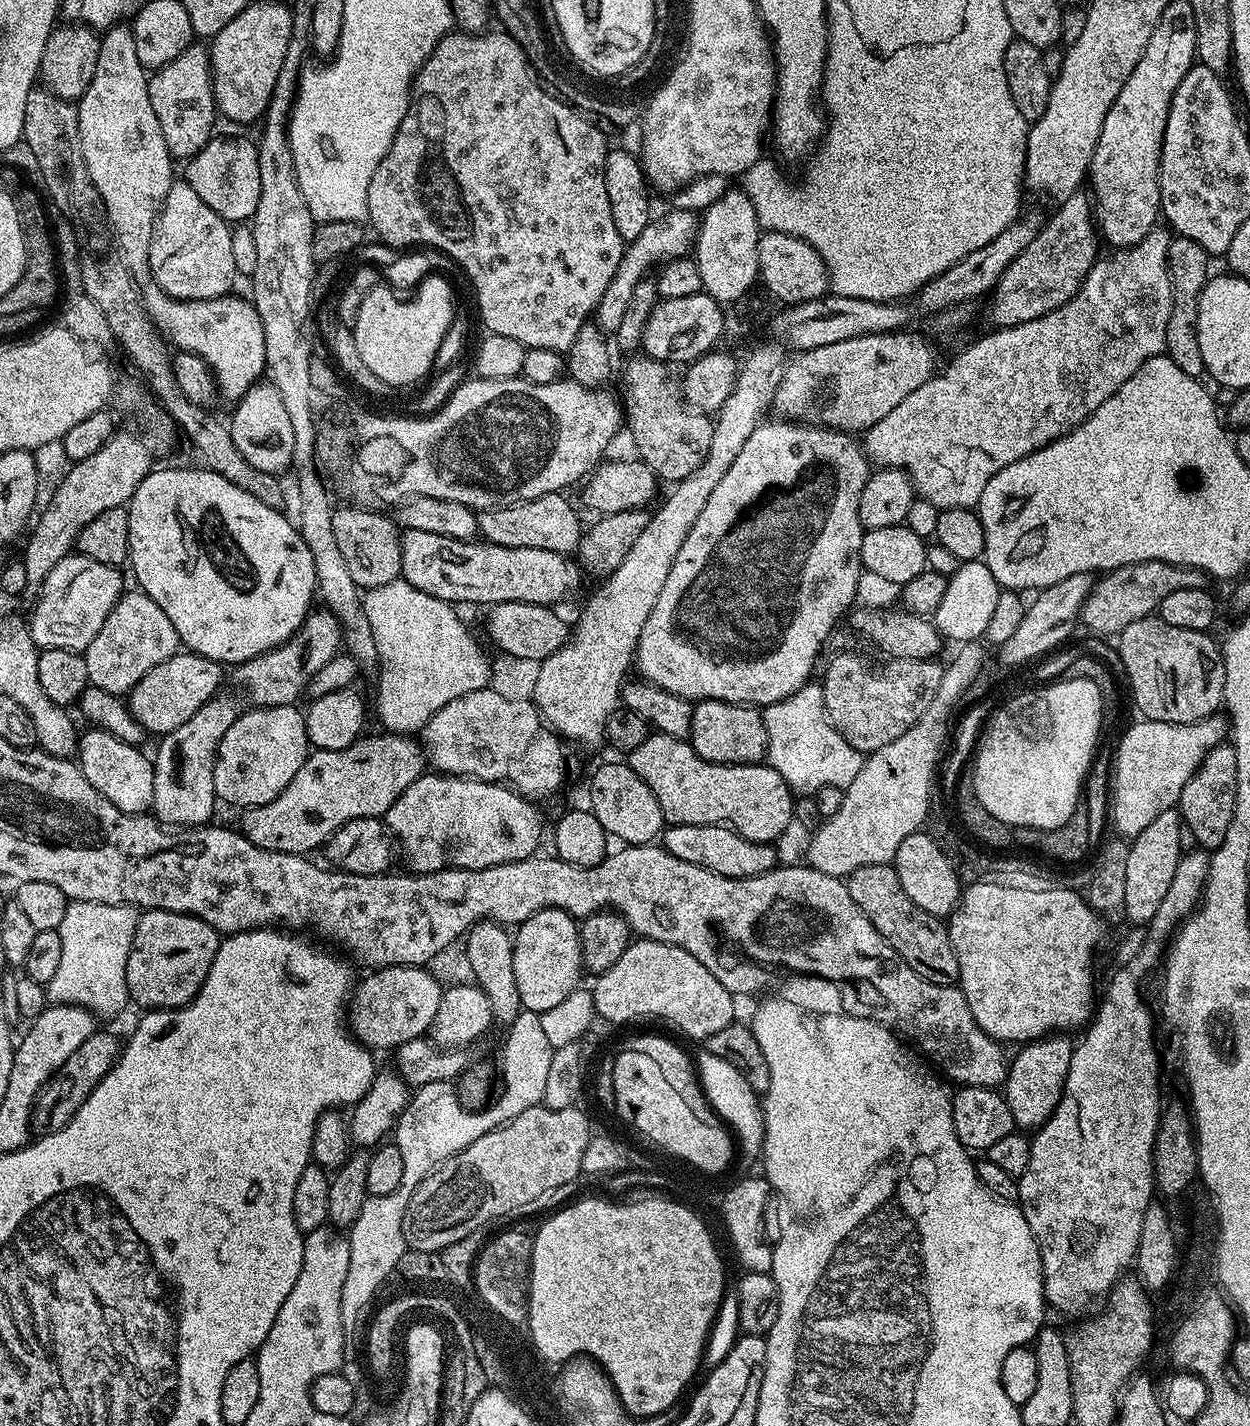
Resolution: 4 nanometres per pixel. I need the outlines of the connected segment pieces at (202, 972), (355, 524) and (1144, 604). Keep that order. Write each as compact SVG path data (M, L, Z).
M150 908L140 912L140 921L134 930L134 942L130 946L130 958L126 958L126 986L128 998L140 1010L158 1008L183 1008L191 1004L198 994L202 982L206 982L206 974L210 974L210 966L214 962L214 954L218 954L221 933L214 930L202 918L178 914L170 910Z
M352 506L356 508L337 507L332 513L334 539L338 551L346 562L356 586L360 590L386 586L386 582L401 579L404 570L404 546L402 532L397 521L383 516L380 511L368 506Z
M1134 562L1130 566L1113 568L1103 573L1093 583L1090 594L1080 611L1080 620L1100 638L1116 638L1130 622L1153 615L1159 609L1162 598L1175 594L1177 590L1203 588L1206 584L1204 573L1197 568L1183 568L1166 562Z

